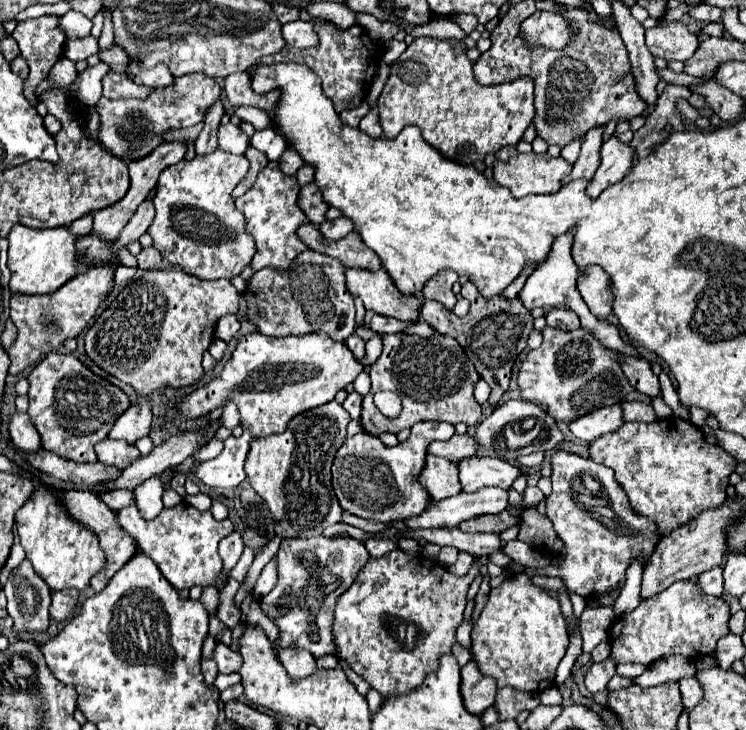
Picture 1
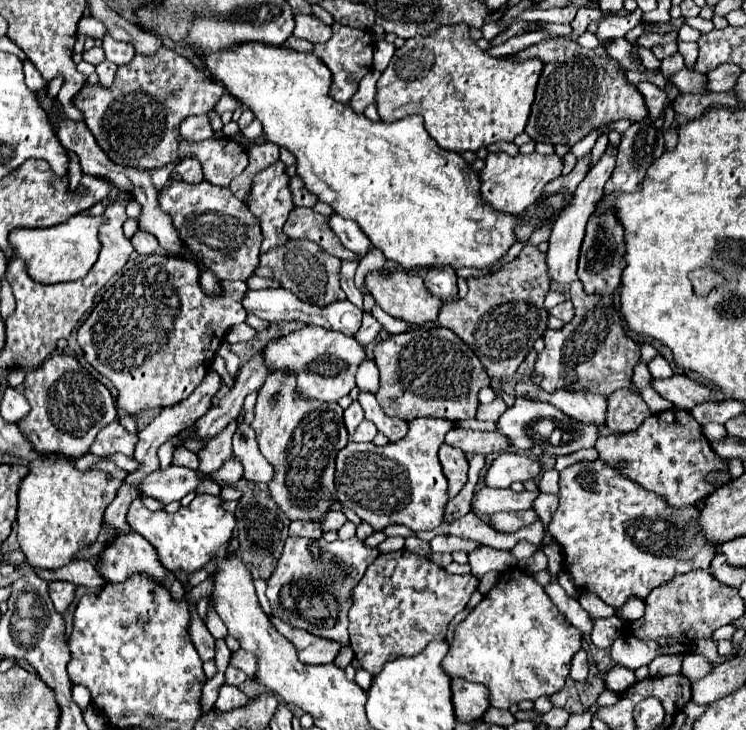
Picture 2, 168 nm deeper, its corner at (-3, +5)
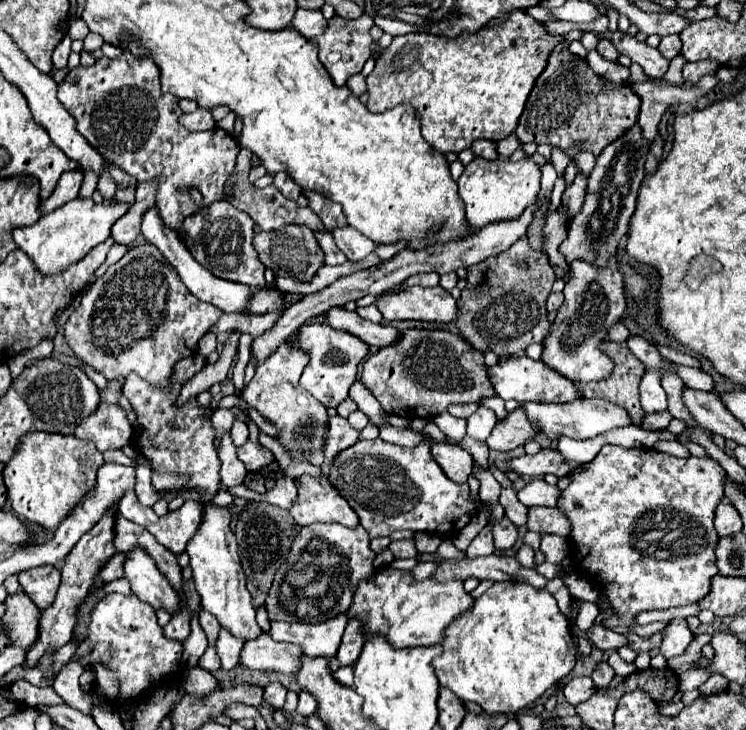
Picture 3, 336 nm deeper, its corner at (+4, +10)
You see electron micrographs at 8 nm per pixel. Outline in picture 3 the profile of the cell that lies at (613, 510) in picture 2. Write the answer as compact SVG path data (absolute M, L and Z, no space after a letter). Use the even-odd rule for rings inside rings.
M613 444L603 446L589 464L577 466L569 486L559 496L557 508L571 522L569 546L573 550L575 570L579 570L577 574L591 578L617 612L617 618L603 622L607 628L651 636L662 629L635 624L635 614L695 604L709 592L709 580L717 574L715 546L719 542L713 520L715 506L723 498L725 478L723 468L711 458L675 458L653 448L639 450Z

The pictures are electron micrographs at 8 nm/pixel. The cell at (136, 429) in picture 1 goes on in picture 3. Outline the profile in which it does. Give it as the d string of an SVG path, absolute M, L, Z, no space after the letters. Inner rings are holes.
M139 244L131 248L117 264L109 266L107 272L95 280L95 284L91 284L89 292L85 292L81 304L73 310L65 324L65 338L75 356L83 364L101 372L107 380L127 378L127 374L135 372L155 388L171 388L175 364L187 356L195 356L199 340L221 316L223 312L219 308L199 302L187 290L179 274L175 274L153 244Z

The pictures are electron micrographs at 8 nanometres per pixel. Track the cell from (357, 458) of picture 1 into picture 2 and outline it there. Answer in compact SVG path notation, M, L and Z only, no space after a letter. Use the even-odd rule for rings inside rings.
M412 419L408 423L408 435L396 443L376 447L374 443L350 441L336 457L336 495L344 507L356 511L356 515L370 523L374 531L384 531L388 525L406 525L412 531L430 531L444 523L444 509L448 503L448 481L438 461L438 449L444 443L446 433L454 423L446 419Z

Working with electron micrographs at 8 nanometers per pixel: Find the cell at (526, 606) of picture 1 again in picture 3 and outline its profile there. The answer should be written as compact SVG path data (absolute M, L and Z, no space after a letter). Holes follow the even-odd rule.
M495 582L467 612L455 616L443 636L443 654L433 660L433 670L441 686L451 688L465 702L477 702L489 714L523 710L547 688L567 676L573 666L575 640L567 616L561 614L555 598L547 590L537 590L519 582Z

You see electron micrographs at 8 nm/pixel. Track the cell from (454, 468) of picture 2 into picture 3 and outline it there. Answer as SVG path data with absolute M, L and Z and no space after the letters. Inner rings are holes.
M439 442L439 444L431 446L431 452L433 452L435 462L443 468L443 472L449 480L459 482L459 484L467 482L471 468L473 468L473 458L463 448L455 446L455 444Z

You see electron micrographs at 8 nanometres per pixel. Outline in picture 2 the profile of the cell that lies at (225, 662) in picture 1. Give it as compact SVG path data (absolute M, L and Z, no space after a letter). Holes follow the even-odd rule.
M238 649L236 653L232 653L232 659L234 659L234 663L238 663L238 667L250 677L250 679L254 679L256 675L256 657L250 653L250 651L242 651L242 649Z

